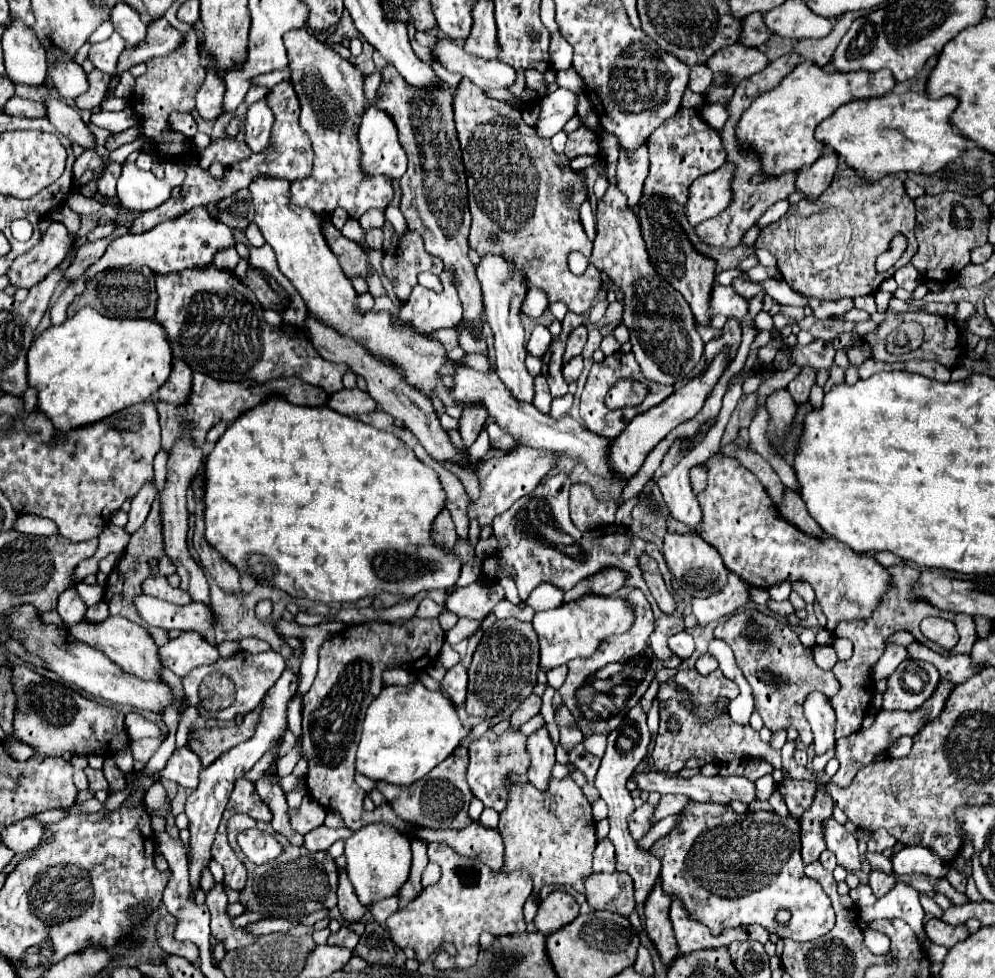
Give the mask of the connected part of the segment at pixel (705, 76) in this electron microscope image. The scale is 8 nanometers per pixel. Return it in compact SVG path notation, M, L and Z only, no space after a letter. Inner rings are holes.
M696 65L690 69L688 89L694 93L704 93L710 87L712 79L714 79L714 75L710 73L710 69L706 69L706 65Z

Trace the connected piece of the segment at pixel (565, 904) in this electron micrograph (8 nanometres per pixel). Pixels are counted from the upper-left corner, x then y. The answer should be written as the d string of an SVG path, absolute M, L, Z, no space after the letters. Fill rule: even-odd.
M552 891L544 901L540 901L540 909L534 917L534 925L540 933L548 935L574 921L578 911L580 905L574 901L572 895L564 891Z

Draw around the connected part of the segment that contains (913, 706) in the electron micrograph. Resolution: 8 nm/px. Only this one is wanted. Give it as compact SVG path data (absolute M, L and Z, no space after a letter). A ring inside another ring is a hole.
M904 661L888 679L888 687L884 691L884 705L882 709L886 711L916 711L920 709L934 691L920 691L920 693L910 693L906 689L902 689L902 673L908 669L908 661Z

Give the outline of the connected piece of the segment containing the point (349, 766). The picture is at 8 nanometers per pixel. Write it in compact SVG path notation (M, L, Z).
M414 617L406 625L390 623L362 623L352 625L332 635L320 647L318 675L310 691L304 695L302 707L302 753L308 761L306 785L308 793L326 809L338 811L348 829L356 831L376 821L390 821L404 827L404 821L396 817L390 805L367 812L362 807L364 791L354 781L354 757L360 741L364 711L370 701L382 689L382 671L390 667L402 667L406 671L424 671L432 657L440 653L444 645L444 631L438 619Z

